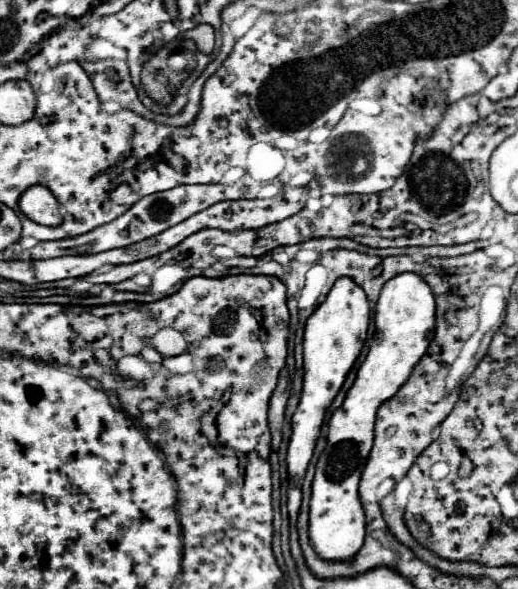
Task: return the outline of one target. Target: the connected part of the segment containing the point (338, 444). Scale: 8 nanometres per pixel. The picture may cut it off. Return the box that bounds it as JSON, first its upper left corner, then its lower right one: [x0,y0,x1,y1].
[310,273,434,561]

